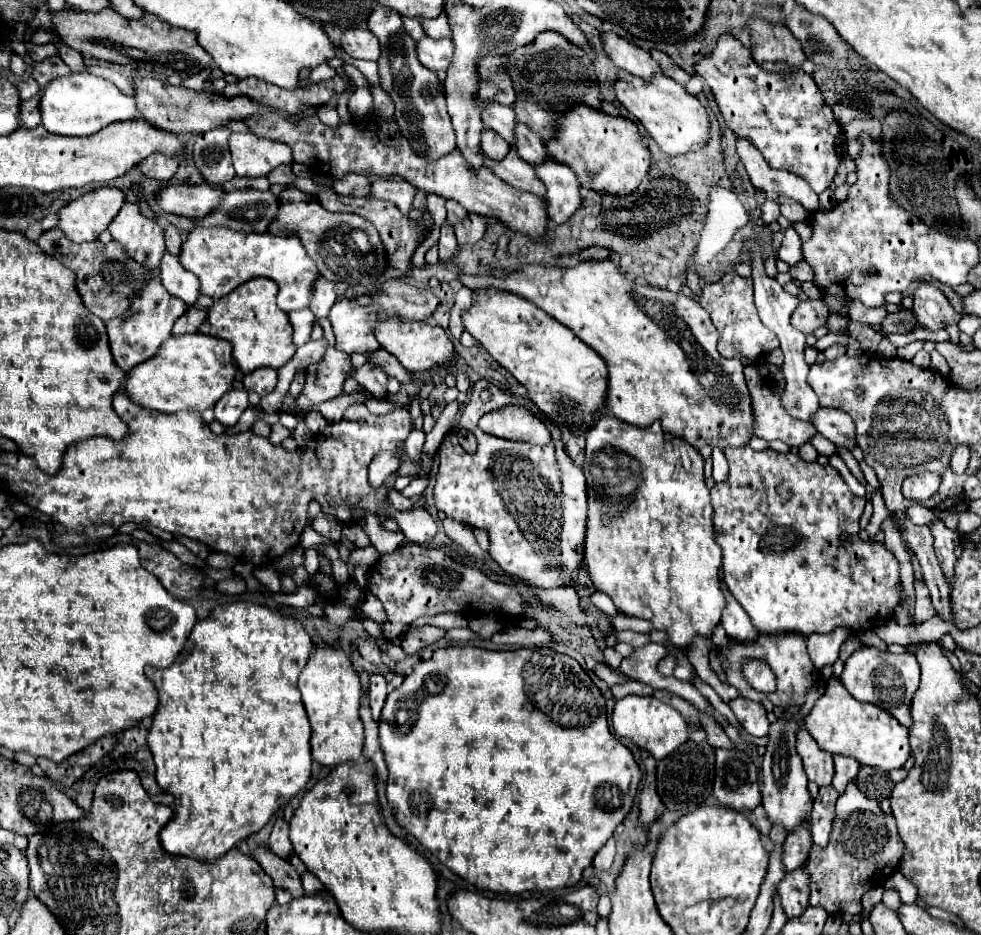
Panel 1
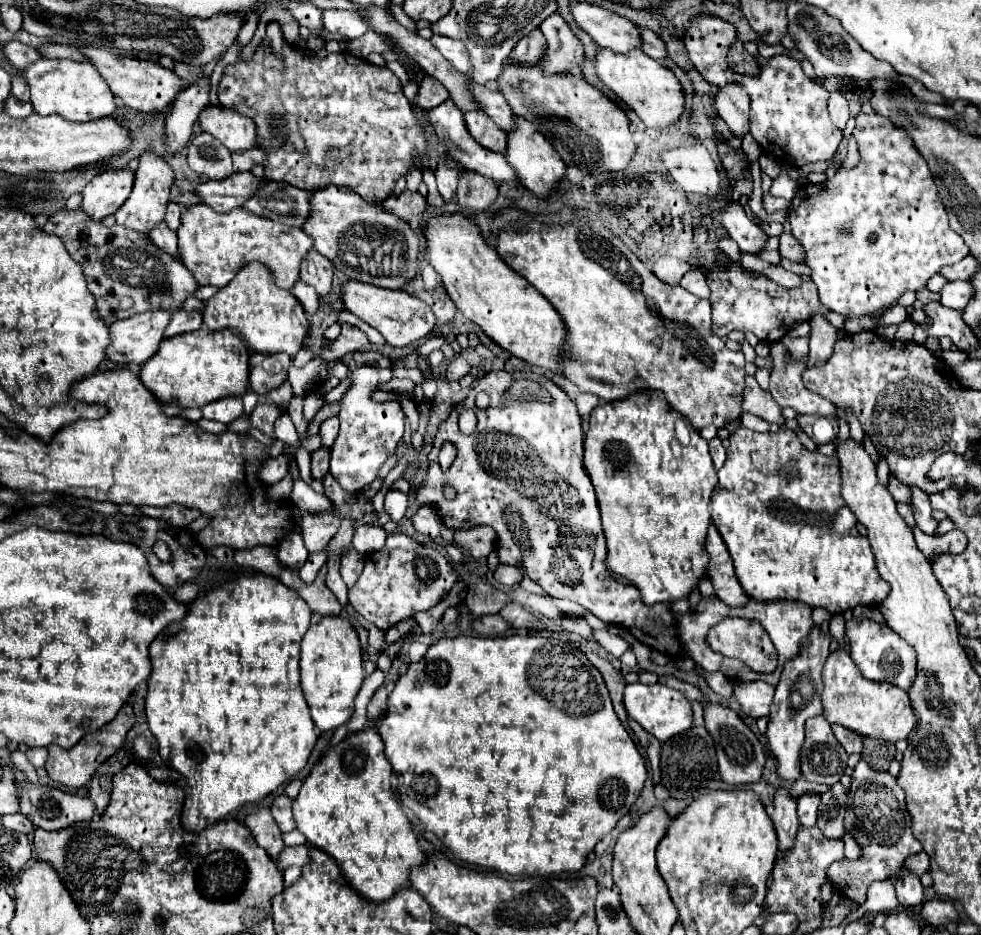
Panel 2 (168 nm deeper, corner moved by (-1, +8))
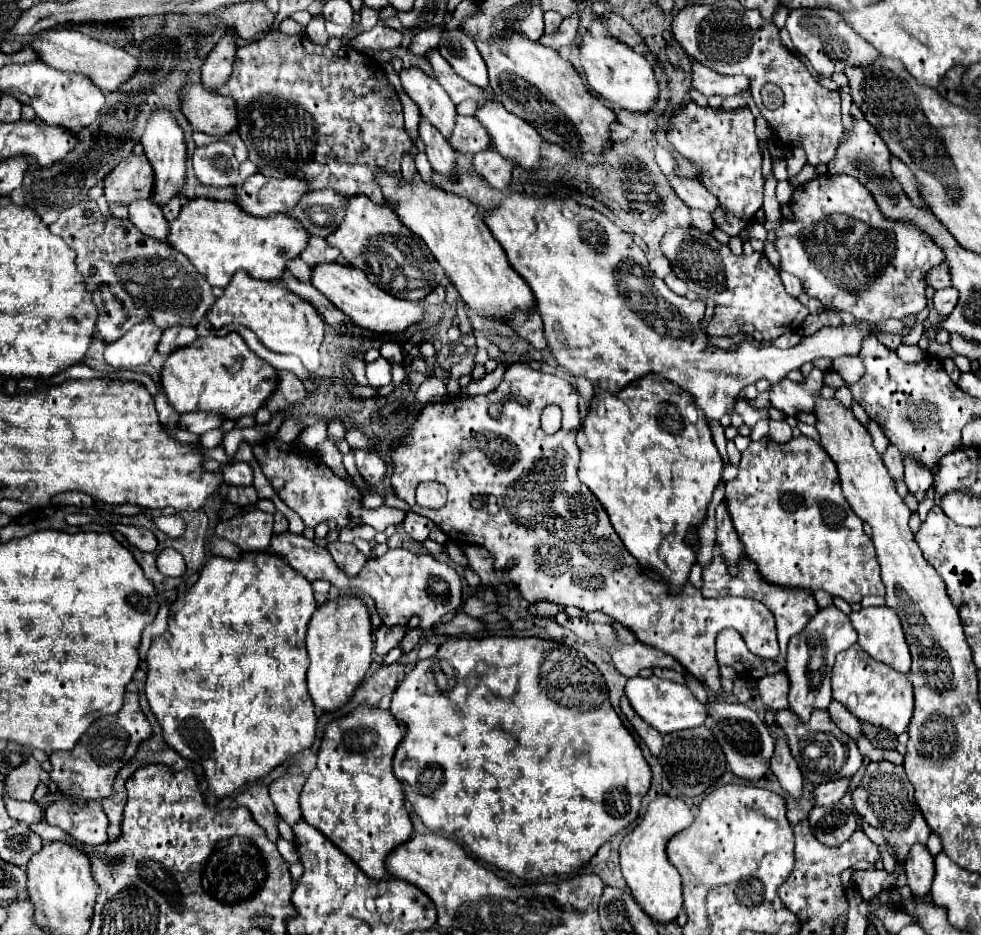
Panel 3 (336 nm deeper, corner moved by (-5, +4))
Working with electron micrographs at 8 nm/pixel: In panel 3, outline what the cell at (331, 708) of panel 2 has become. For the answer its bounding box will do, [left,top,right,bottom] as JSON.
[307,596,373,712]

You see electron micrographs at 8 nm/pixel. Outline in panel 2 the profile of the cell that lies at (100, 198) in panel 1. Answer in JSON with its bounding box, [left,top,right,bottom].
[81,170,133,222]

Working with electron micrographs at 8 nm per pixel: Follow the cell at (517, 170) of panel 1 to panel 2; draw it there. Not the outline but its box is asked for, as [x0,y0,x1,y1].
[429,100,517,182]

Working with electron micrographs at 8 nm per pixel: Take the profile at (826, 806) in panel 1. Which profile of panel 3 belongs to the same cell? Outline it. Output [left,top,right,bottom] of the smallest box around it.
[807,802,857,846]

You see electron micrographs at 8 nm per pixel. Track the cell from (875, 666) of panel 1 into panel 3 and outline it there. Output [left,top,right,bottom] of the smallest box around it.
[851,606,911,672]

